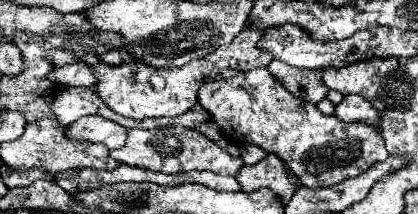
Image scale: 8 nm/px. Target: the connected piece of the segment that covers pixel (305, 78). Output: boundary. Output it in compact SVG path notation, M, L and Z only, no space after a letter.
M273 59L267 67L271 77L279 81L291 95L305 99L313 105L325 99L327 87L321 81L321 71L309 71L309 69L295 69L289 65L283 65L283 61Z

